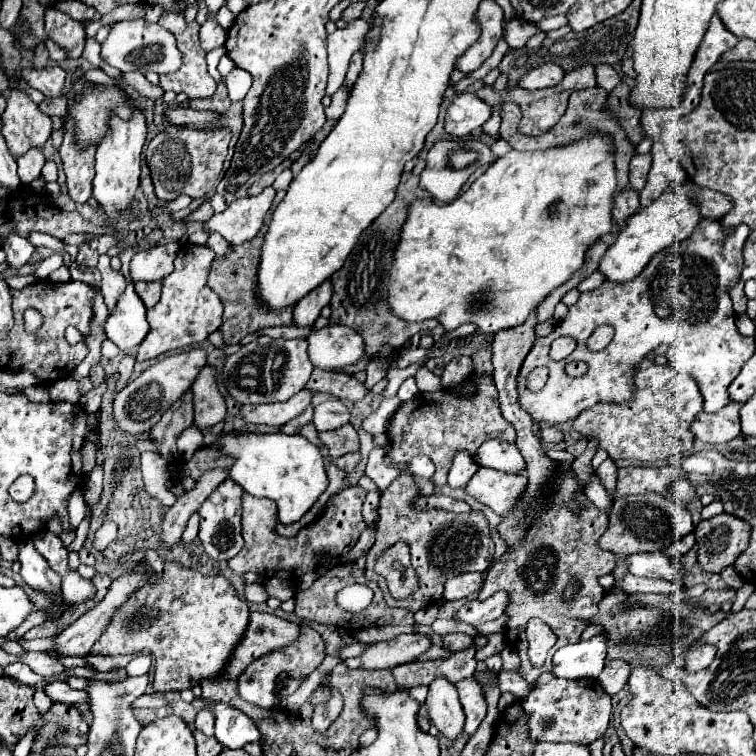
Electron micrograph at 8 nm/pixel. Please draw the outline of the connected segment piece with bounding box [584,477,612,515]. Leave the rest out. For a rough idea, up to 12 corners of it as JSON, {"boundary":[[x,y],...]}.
{"boundary":[[598,477],[586,487],[586,497],[610,515],[612,497]]}

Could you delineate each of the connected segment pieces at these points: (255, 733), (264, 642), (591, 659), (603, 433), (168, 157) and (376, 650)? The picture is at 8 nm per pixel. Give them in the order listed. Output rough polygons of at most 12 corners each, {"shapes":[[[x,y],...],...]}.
{"shapes":[[[204,697],[190,703],[216,717],[216,739],[228,749],[262,743],[254,721],[240,709]],[[250,613],[250,625],[226,679],[246,665],[292,645],[302,627],[270,613]],[[606,633],[560,647],[554,675],[598,677],[608,649]],[[670,365],[634,399],[594,405],[574,431],[608,457],[660,463],[694,447],[702,395]],[[166,127],[146,149],[156,197],[204,197],[230,129]],[[422,633],[374,643],[348,667],[394,669],[432,645]]]}

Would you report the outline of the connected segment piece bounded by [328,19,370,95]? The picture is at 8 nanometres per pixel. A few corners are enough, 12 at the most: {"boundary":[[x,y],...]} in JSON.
{"boundary":[[348,21],[328,35],[328,95],[348,71],[362,49],[368,23]]}

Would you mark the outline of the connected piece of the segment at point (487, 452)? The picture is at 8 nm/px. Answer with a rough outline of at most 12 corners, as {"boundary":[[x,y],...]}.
{"boundary":[[486,441],[474,461],[504,473],[524,473],[516,445]]}

